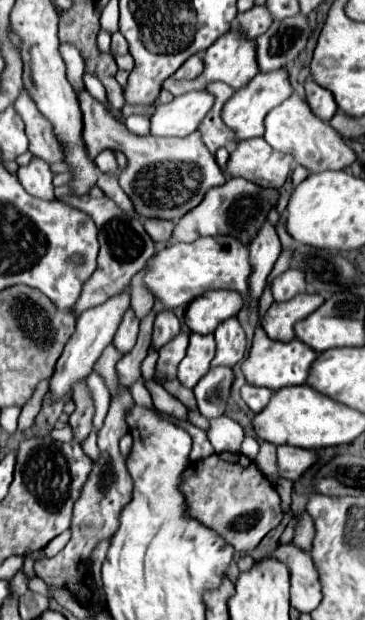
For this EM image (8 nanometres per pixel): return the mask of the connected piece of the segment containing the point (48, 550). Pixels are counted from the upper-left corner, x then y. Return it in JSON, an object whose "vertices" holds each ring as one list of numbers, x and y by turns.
{"vertices":[[63,531,61,535,57,535,55,539,51,539,49,543,47,543,47,547,43,549,43,553,47,555,47,557,53,557,53,555,57,555,65,545,67,545,67,541,69,541,69,537,71,537,71,531]]}

